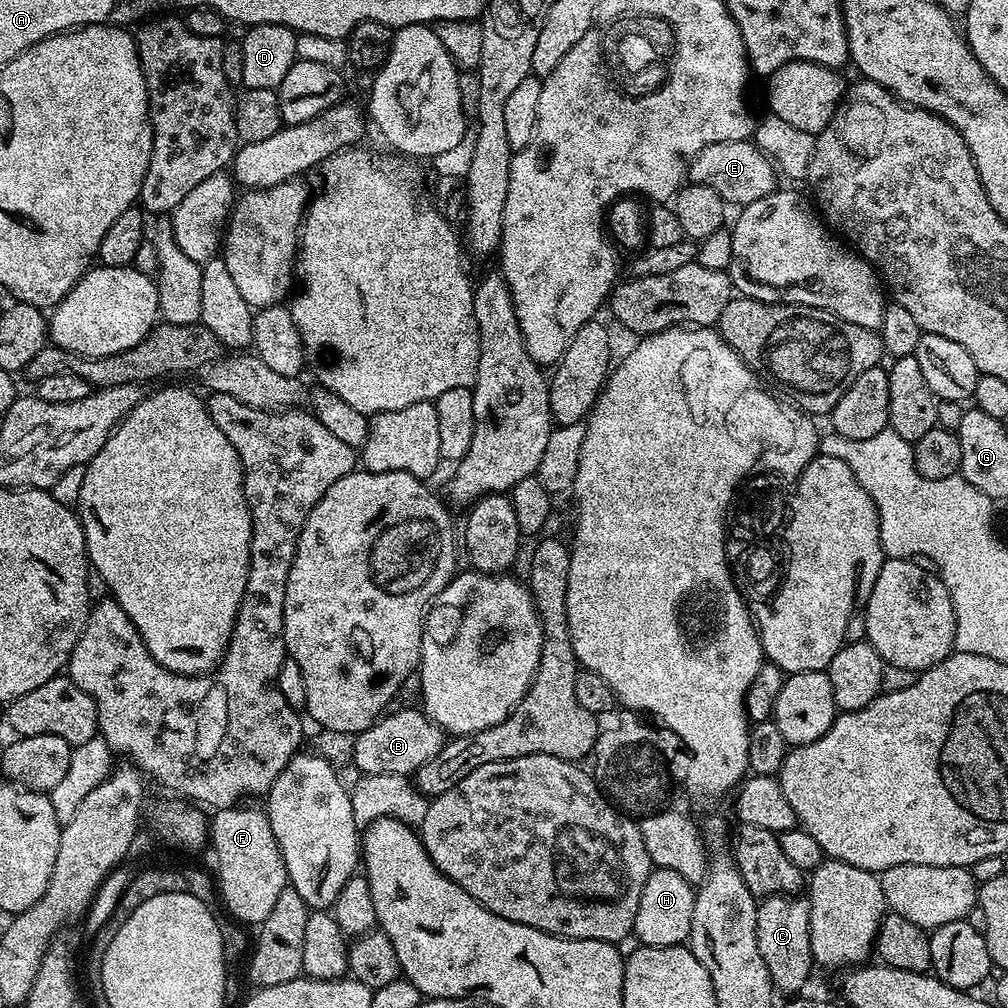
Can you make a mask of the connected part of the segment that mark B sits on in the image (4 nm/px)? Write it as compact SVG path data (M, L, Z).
M419 707L402 708L381 715L365 732L359 733L352 744L352 760L357 773L365 776L394 774L408 776L426 766L430 758L439 756L446 743L445 733Z

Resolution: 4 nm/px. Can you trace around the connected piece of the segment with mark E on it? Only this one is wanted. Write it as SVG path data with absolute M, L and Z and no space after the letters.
M751 139L738 142L714 142L706 146L688 165L687 179L693 184L710 186L710 190L724 199L725 205L743 206L766 198L766 194L777 191L778 169L768 155L757 148Z

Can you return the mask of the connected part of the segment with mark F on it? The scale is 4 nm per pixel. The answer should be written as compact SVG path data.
M233 806L231 808L222 808L215 813L216 817L210 820L210 848L216 851L216 872L218 877L218 892L224 896L224 904L240 920L252 926L258 926L270 914L270 909L274 907L274 901L278 894L289 887L288 871L284 865L284 859L280 853L278 842L274 838L274 830L270 830L267 811L260 810L255 812L252 808L245 806Z

